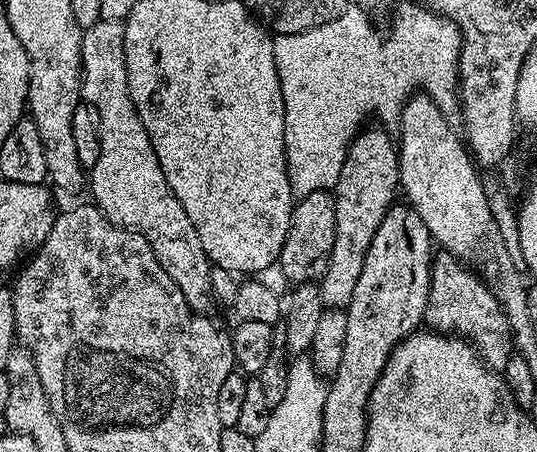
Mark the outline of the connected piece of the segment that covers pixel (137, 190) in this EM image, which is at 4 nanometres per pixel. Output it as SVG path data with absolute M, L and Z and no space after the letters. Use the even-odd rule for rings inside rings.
M99 19L97 25L86 28L81 41L83 62L82 102L89 103L99 119L101 157L89 169L89 191L103 216L128 231L147 236L149 245L161 261L165 273L177 281L177 289L185 293L191 310L210 312L211 271L213 264L201 249L201 237L189 221L189 213L177 201L173 189L161 173L161 161L153 153L149 133L141 125L141 117L131 100L125 69L125 29L117 19ZM155 230L155 235L151 232ZM159 238L159 239L158 239Z

